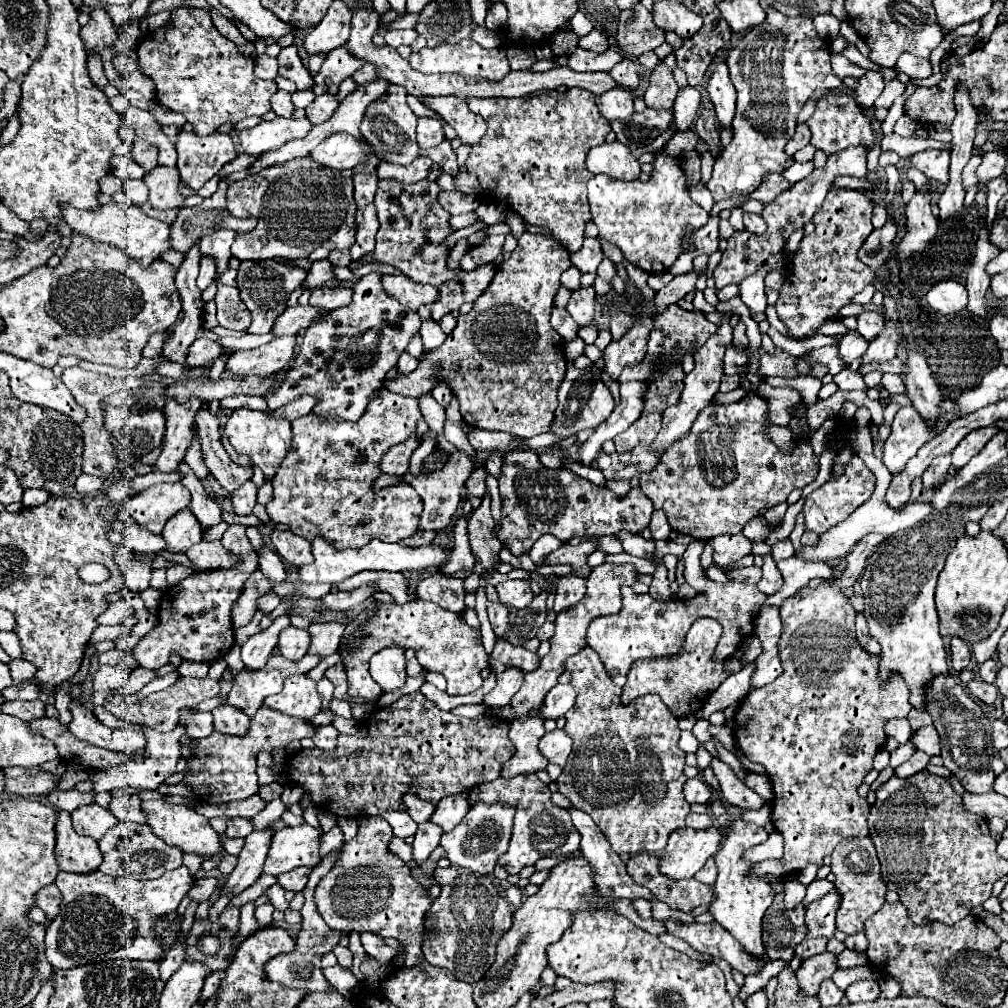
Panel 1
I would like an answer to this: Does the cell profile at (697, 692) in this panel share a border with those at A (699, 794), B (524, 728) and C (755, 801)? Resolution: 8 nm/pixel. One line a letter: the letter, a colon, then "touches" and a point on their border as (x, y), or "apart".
A: apart
B: apart
C: apart

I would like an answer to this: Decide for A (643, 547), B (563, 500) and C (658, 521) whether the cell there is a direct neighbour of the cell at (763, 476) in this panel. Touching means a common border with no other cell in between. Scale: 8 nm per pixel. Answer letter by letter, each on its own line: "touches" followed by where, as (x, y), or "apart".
A: apart
B: touches (647, 498)
C: touches (667, 517)

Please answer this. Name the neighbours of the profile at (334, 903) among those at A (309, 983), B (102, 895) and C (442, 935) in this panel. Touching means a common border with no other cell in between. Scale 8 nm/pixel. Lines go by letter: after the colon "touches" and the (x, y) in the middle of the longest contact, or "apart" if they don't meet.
A: touches (315, 901)
B: apart
C: touches (423, 929)

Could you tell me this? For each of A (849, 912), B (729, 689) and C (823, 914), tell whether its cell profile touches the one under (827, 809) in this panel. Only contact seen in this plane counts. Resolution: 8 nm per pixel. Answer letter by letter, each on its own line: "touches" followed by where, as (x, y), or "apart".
A: touches (846, 838)
B: touches (744, 696)
C: apart

